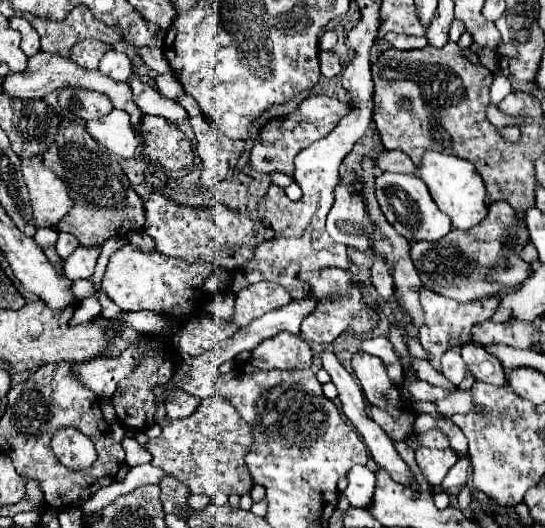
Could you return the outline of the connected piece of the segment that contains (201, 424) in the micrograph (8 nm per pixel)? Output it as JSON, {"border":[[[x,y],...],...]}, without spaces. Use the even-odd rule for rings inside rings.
{"border":[[[214,394],[200,402],[198,410],[184,420],[166,418],[162,424],[162,436],[148,440],[146,450],[152,454],[152,464],[162,468],[166,474],[178,478],[190,488],[192,494],[204,494],[212,498],[216,492],[226,494],[248,494],[254,486],[244,456],[252,444],[250,424],[242,420],[230,400]]]}

